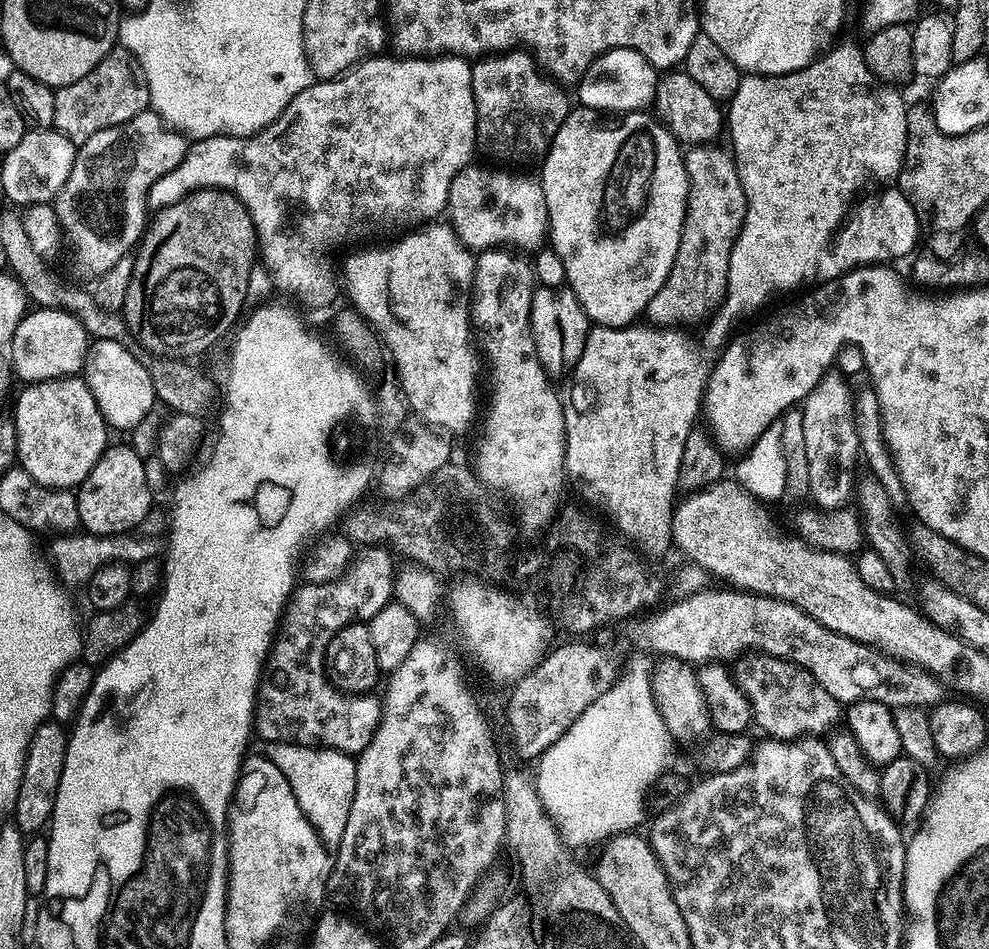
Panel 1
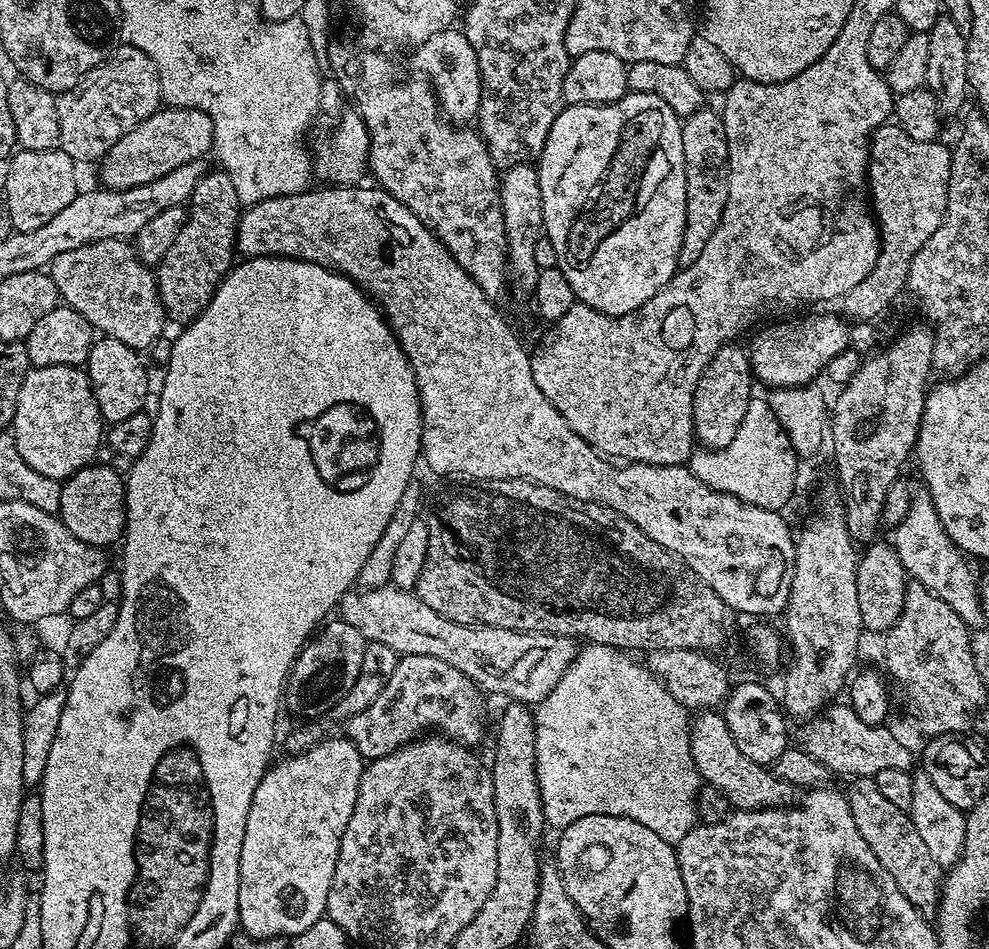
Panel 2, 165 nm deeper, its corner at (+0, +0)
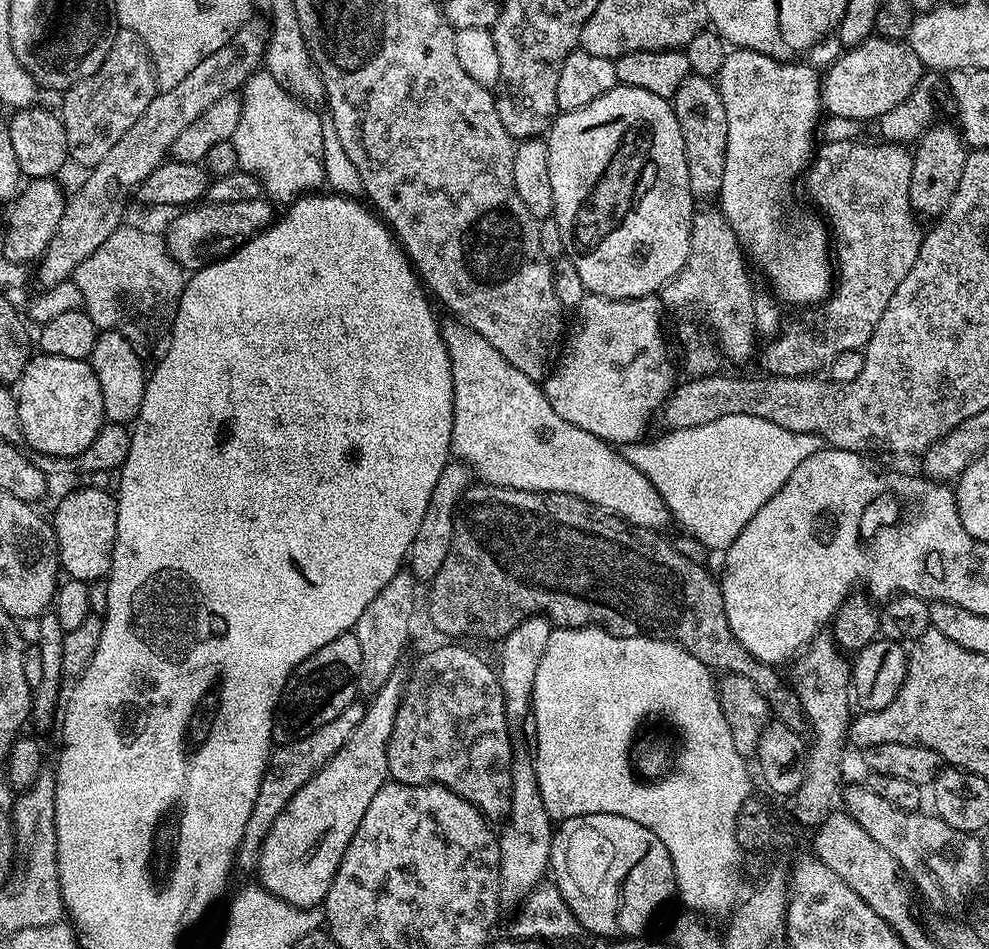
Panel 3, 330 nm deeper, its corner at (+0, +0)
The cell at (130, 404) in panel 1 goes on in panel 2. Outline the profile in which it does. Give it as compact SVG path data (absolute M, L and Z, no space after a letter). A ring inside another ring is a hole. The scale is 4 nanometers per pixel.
M101 335L92 345L86 371L88 380L92 383L92 393L98 402L98 410L109 425L122 422L122 418L130 418L130 414L145 411L148 372L144 369L140 356L137 349L126 346L126 342L118 342L118 338L113 336Z

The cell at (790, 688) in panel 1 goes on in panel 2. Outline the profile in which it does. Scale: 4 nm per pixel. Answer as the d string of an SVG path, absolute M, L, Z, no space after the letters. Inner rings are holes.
M833 703L826 714L809 719L801 728L804 728L800 732L799 741L802 748L837 777L874 778L878 770L909 770L913 767L911 750L888 726L862 722L862 718L858 718L858 714L854 714L847 703Z

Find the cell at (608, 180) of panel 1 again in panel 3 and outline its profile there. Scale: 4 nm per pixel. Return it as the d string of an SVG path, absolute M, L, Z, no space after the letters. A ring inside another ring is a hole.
M617 86L606 94L594 98L594 102L590 102L578 110L560 112L553 119L552 126L546 133L546 139L550 154L550 190L554 190L552 216L556 221L558 230L562 230L564 256L570 262L574 262L574 266L578 269L585 293L605 296L611 300L633 300L643 296L657 295L661 288L665 288L680 273L690 254L692 213L694 211L694 197L690 190L682 130L678 126L678 118L671 103L667 99L651 93L650 90Z

